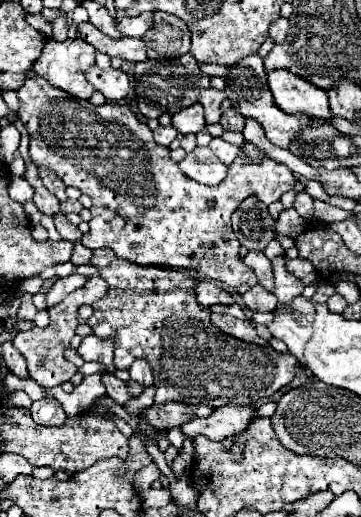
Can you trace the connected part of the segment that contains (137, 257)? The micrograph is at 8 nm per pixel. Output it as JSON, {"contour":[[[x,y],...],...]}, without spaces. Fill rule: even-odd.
{"contour":[[[38,75],[26,79],[24,85],[22,85],[16,93],[18,93],[18,99],[20,99],[18,117],[20,117],[20,121],[24,123],[24,127],[28,129],[28,133],[30,133],[30,155],[32,155],[32,161],[34,161],[38,167],[48,167],[48,169],[56,171],[56,175],[58,175],[66,185],[78,187],[82,193],[86,193],[86,195],[92,199],[92,207],[90,207],[92,219],[88,221],[90,233],[86,233],[86,235],[82,237],[82,245],[84,245],[84,247],[88,247],[88,249],[92,249],[92,251],[94,251],[94,249],[108,247],[108,249],[112,249],[120,259],[132,261],[132,263],[136,263],[136,265],[156,265],[156,267],[172,267],[172,269],[194,269],[194,271],[202,273],[204,277],[208,277],[208,279],[212,279],[212,281],[220,281],[220,283],[224,283],[224,285],[228,285],[228,287],[238,287],[238,285],[254,287],[254,285],[258,283],[258,279],[256,279],[256,275],[252,273],[252,269],[246,267],[244,261],[240,259],[240,243],[238,243],[238,239],[236,239],[233,232],[231,217],[232,213],[240,207],[240,203],[242,203],[246,197],[250,197],[250,195],[256,195],[258,201],[270,205],[270,203],[278,201],[282,193],[290,191],[290,189],[294,187],[294,175],[292,175],[292,171],[290,171],[286,165],[280,165],[280,163],[276,163],[276,161],[270,161],[266,155],[262,155],[260,165],[256,165],[256,163],[250,161],[248,155],[242,151],[242,157],[236,159],[236,163],[234,163],[232,169],[228,171],[226,179],[224,179],[220,185],[216,185],[216,187],[208,187],[208,185],[202,185],[202,183],[196,183],[196,181],[184,177],[184,173],[178,169],[178,163],[174,163],[174,161],[170,159],[170,155],[168,155],[170,149],[160,147],[160,145],[154,143],[152,131],[148,129],[148,125],[142,123],[142,121],[136,117],[136,113],[132,113],[132,109],[130,109],[128,105],[104,103],[104,105],[96,107],[96,105],[92,105],[90,101],[76,99],[76,97],[68,95],[66,91],[52,87],[44,77],[38,77]]]}

